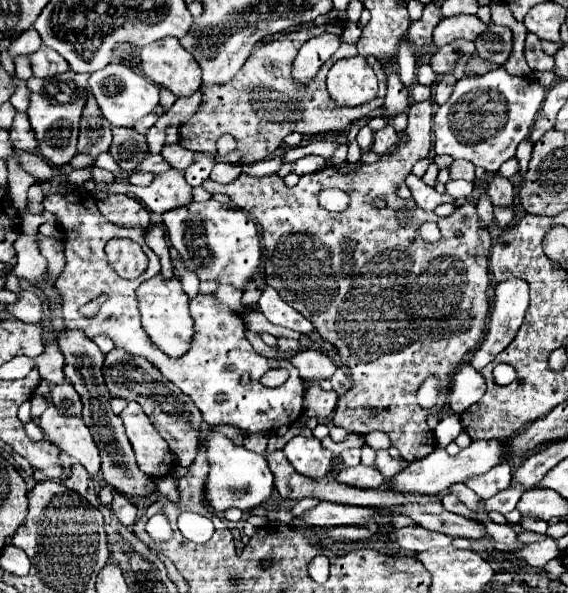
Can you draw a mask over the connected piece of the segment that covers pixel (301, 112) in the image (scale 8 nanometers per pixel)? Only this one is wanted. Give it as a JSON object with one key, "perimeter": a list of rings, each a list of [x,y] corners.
{"perimeter":[[[309,25],[303,27],[301,31],[291,31],[285,33],[281,39],[271,41],[271,43],[263,43],[259,45],[249,59],[245,61],[241,73],[237,77],[233,77],[229,83],[223,85],[203,85],[201,93],[203,93],[203,101],[197,109],[197,113],[185,121],[179,127],[179,145],[183,145],[189,151],[203,151],[203,153],[217,153],[217,139],[223,133],[229,133],[237,147],[235,151],[231,151],[225,157],[217,157],[217,161],[221,163],[257,163],[267,159],[289,133],[301,133],[301,135],[321,135],[321,133],[329,133],[329,131],[345,131],[353,121],[365,117],[369,111],[377,109],[383,105],[385,99],[385,75],[381,71],[381,63],[373,57],[367,57],[367,63],[373,67],[377,81],[379,81],[379,91],[377,97],[369,103],[363,103],[355,109],[347,109],[347,107],[339,107],[327,93],[325,87],[325,73],[333,67],[335,61],[345,59],[345,57],[355,57],[357,47],[355,45],[341,45],[333,57],[319,69],[319,73],[307,81],[307,83],[299,83],[291,77],[291,65],[301,49],[301,45],[305,41],[309,41],[311,37],[321,35],[325,29],[325,33],[333,33],[333,35],[341,35],[343,29],[337,25]]]}

